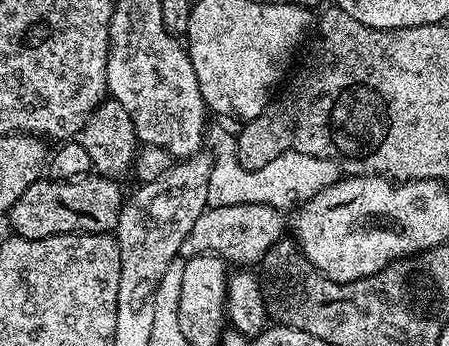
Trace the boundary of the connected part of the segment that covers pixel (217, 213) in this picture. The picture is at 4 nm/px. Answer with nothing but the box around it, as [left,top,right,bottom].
[180,202,284,268]

